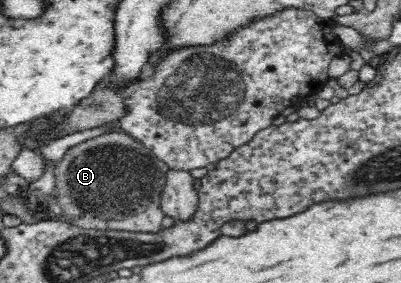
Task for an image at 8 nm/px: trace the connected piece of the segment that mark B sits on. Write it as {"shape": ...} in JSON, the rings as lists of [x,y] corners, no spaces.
{"shape":[[[106,132],[86,139],[66,151],[53,171],[54,197],[67,219],[84,224],[86,228],[155,232],[161,228],[160,223],[165,217],[159,203],[168,168],[170,167],[126,132]]]}

